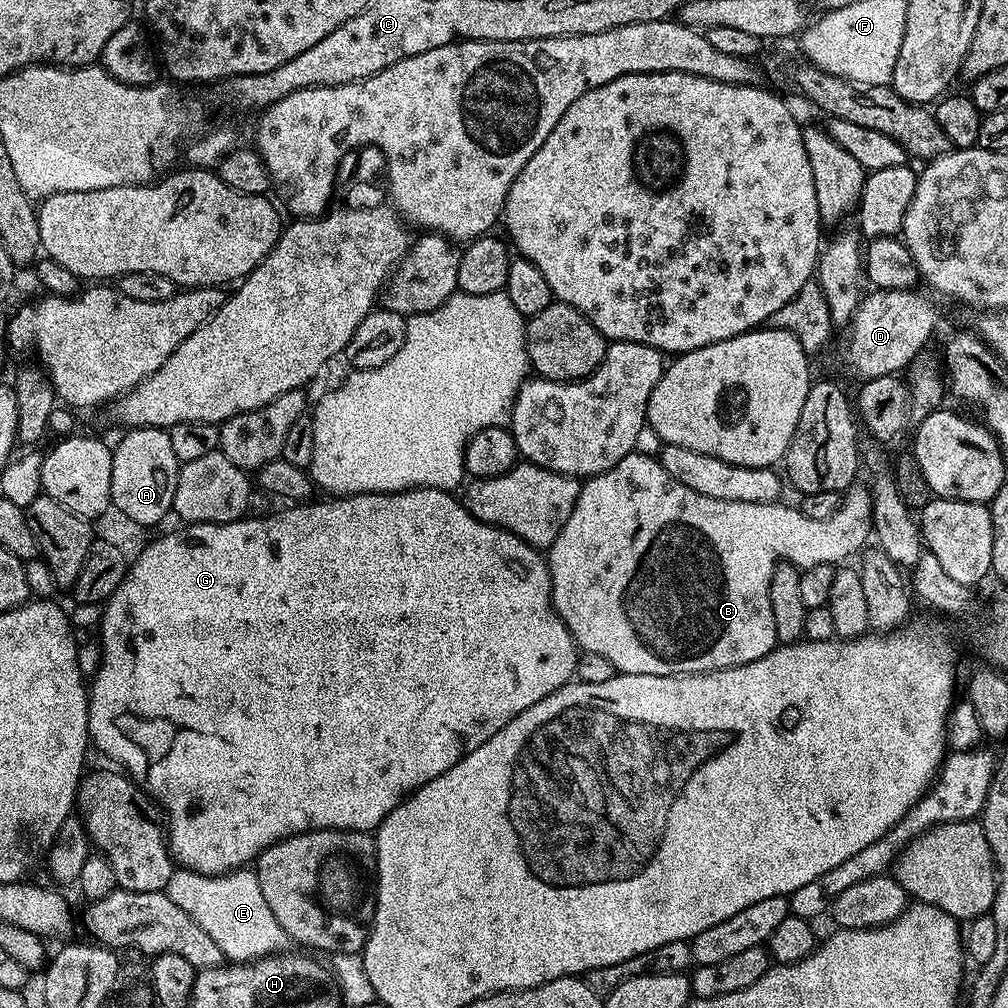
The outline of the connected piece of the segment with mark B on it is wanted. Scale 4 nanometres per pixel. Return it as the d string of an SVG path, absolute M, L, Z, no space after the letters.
M634 450L630 454L626 454L619 462L612 468L608 468L605 472L600 472L597 476L587 477L580 485L580 493L578 498L574 502L574 510L570 510L570 518L566 518L566 522L562 526L562 530L558 534L558 538L554 538L551 548L547 549L546 559L548 561L548 571L552 573L552 604L556 607L556 612L559 613L561 618L564 619L564 624L567 625L569 632L572 633L573 639L581 649L584 649L587 653L594 652L601 655L602 658L606 658L612 663L617 673L621 672L634 672L638 674L658 674L659 676L665 675L667 664L692 664L688 666L694 666L695 671L698 672L710 672L718 668L728 668L734 664L745 664L751 660L757 660L766 655L767 652L771 652L773 648L777 647L778 641L776 638L776 618L775 610L772 609L772 575L774 575L776 566L779 560L791 558L791 561L798 565L801 569L809 568L812 565L818 564L836 564L837 562L844 562L851 552L858 551L866 542L869 534L871 537L873 531L873 495L871 491L866 487L856 488L851 487L842 498L842 507L840 516L819 518L813 516L810 518L809 513L802 511L799 507L792 508L790 506L782 506L783 503L773 502L770 504L763 504L758 501L742 501L737 499L724 499L721 496L713 496L708 492L701 490L699 487L693 486L691 483L685 482L681 477L673 474L659 459L655 460L652 456L647 456L646 453L640 452L641 450Z

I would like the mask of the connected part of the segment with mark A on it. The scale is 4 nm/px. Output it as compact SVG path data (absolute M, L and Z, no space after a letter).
M129 427L123 434L125 436L112 448L111 507L117 508L126 519L148 528L173 511L181 468L174 454L174 436L171 431L152 427Z

